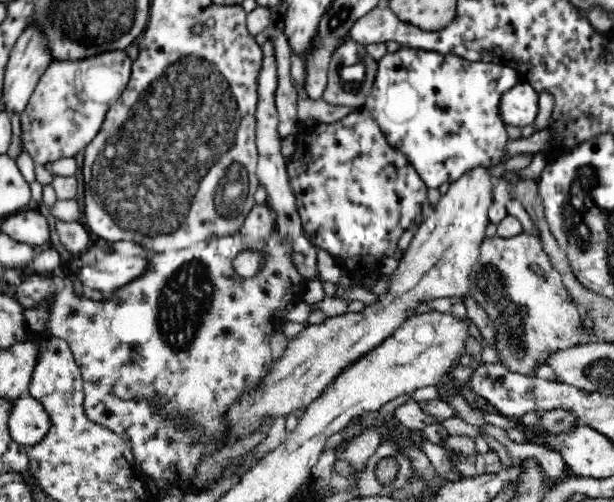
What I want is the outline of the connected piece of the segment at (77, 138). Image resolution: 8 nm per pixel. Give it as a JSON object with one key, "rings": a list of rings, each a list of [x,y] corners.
{"rings":[[[125,50],[107,51],[81,61],[55,59],[47,67],[20,115],[21,141],[35,162],[75,157],[100,133],[103,121],[131,79],[132,61]]]}

